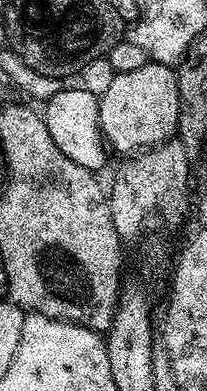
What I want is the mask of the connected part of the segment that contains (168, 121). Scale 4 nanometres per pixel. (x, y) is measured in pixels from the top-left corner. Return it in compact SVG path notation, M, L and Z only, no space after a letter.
M148 61L131 72L119 72L99 100L98 121L104 140L124 157L167 143L177 135L179 85L172 66Z

